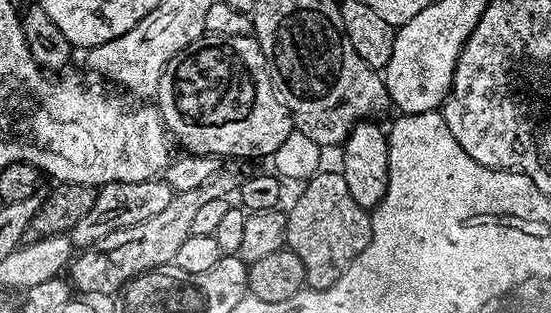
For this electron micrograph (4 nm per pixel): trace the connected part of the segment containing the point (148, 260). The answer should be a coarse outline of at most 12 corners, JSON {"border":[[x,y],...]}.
{"border":[[220,171],[174,194],[158,215],[82,250],[70,284],[115,295],[172,264],[197,210],[230,198],[240,174]]}

